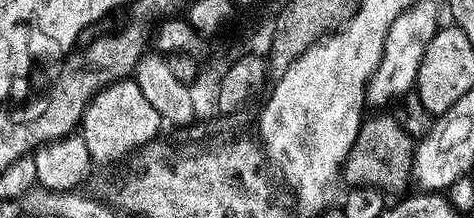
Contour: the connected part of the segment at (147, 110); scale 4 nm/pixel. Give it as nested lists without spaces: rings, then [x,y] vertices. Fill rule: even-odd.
[[[133,78],[116,80],[108,87],[99,91],[100,95],[106,96],[106,100],[97,100],[95,97],[90,100],[85,114],[82,116],[80,135],[84,138],[85,146],[88,147],[88,154],[91,161],[102,166],[111,165],[110,146],[126,146],[128,144],[132,152],[137,151],[147,141],[155,139],[156,133],[162,119],[156,110],[144,98],[139,84]],[[110,92],[110,96],[106,96]]]

